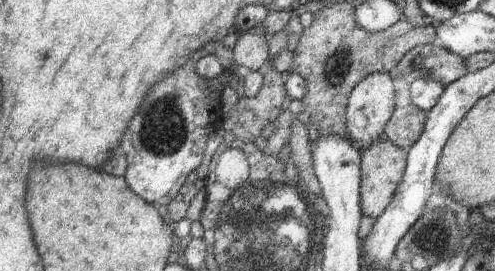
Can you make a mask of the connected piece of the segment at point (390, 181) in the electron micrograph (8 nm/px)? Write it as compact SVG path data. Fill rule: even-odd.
M386 138L372 144L360 154L360 202L362 216L377 219L381 216L387 205L391 203L393 195L404 177L407 163L407 151L392 145Z

